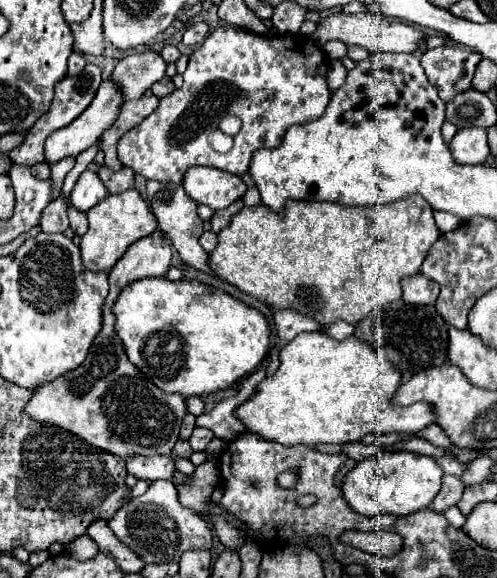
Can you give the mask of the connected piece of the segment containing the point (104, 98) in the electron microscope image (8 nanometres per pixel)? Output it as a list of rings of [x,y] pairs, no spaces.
[[[105,80],[101,86],[99,86],[99,92],[95,94],[95,100],[87,106],[87,110],[83,112],[83,116],[79,116],[77,120],[73,120],[69,126],[53,132],[47,142],[45,142],[45,162],[51,166],[63,158],[77,158],[83,150],[87,150],[89,146],[93,146],[99,136],[107,130],[107,126],[111,126],[117,118],[117,112],[119,112],[119,106],[123,104],[123,98],[121,98],[121,92],[115,84],[111,84],[109,80]]]

